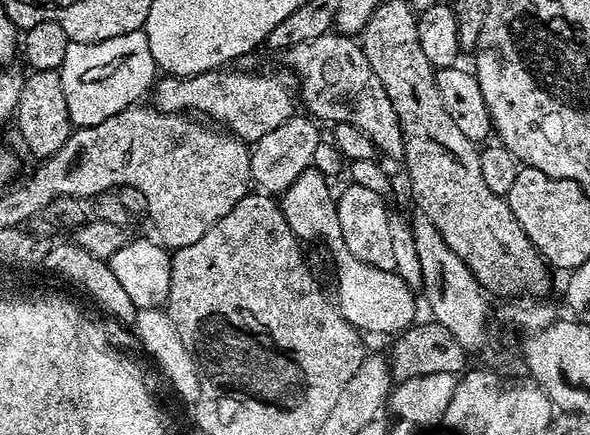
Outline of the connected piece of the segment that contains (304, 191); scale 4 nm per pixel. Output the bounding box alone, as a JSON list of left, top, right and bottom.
[281,167,417,334]

